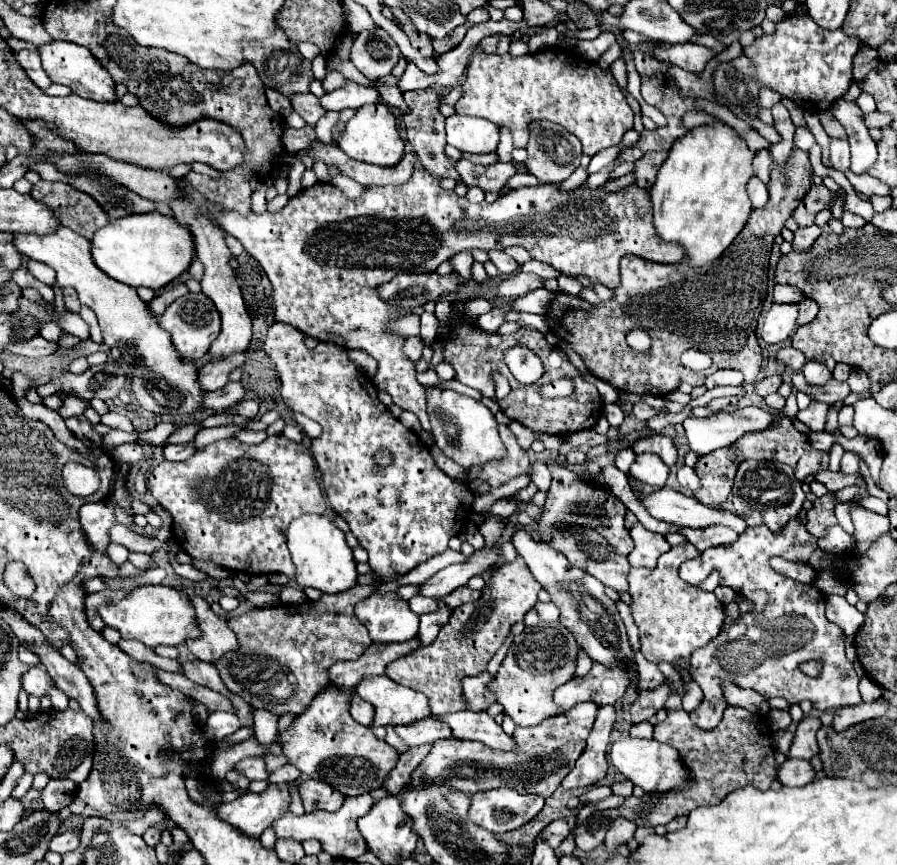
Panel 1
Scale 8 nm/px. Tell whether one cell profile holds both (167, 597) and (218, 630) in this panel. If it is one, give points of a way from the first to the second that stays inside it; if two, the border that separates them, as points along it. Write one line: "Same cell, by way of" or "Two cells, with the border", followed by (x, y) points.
Two cells, with the border (186, 643), (188, 641), (197, 641), (202, 636), (201, 629), (199, 628), (196, 619), (196, 612), (193, 603), (191, 602), (192, 597)

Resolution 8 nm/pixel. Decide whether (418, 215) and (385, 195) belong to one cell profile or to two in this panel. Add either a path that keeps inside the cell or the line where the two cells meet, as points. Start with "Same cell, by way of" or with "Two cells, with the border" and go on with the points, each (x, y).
Same cell, by way of (400, 204)

